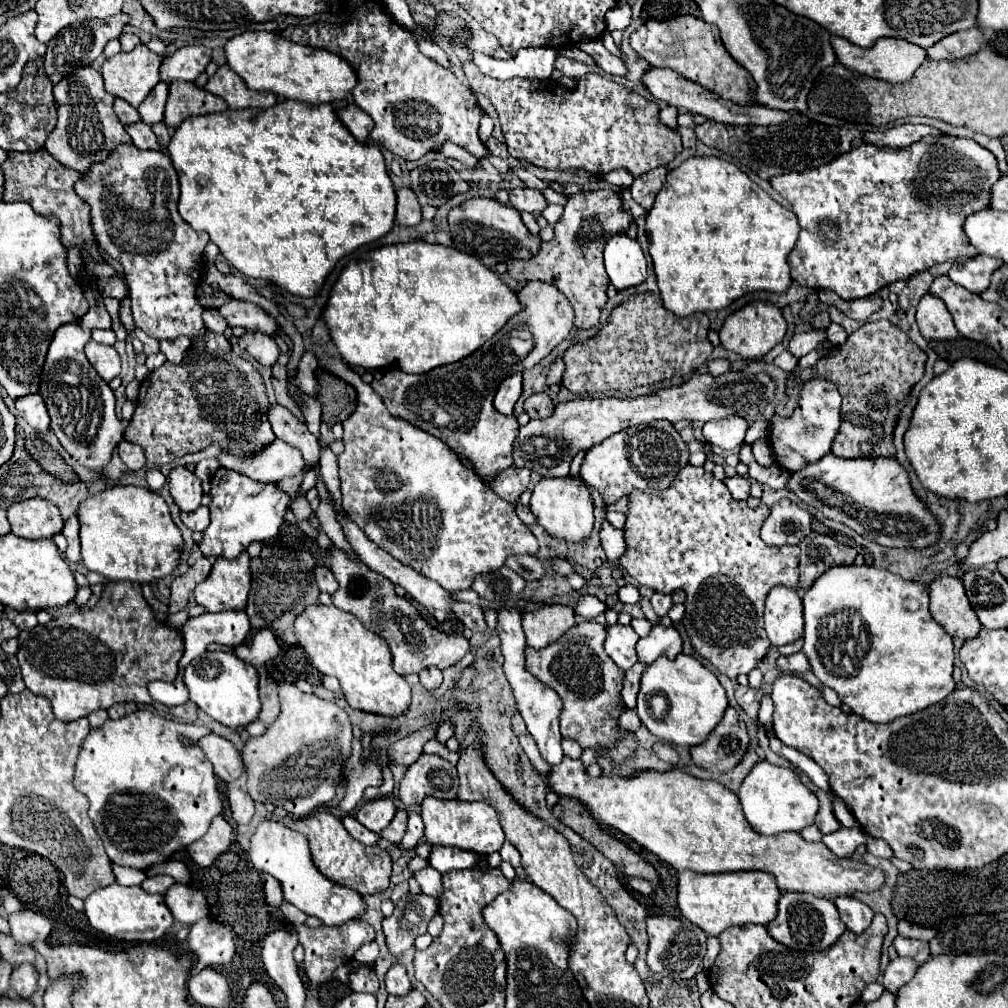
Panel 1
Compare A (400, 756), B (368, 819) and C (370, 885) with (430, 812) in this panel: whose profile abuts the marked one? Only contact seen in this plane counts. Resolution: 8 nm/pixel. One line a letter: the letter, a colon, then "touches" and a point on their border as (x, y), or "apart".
A: apart
B: apart
C: apart

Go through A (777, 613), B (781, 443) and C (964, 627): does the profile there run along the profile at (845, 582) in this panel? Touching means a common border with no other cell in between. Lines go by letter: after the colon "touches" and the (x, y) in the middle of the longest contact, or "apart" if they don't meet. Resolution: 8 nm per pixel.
A: touches (802, 614)
B: apart
C: touches (931, 614)

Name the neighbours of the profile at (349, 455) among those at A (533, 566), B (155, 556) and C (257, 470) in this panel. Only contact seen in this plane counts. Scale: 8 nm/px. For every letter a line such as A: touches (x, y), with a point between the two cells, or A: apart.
A: touches (518, 554)
B: apart
C: apart

